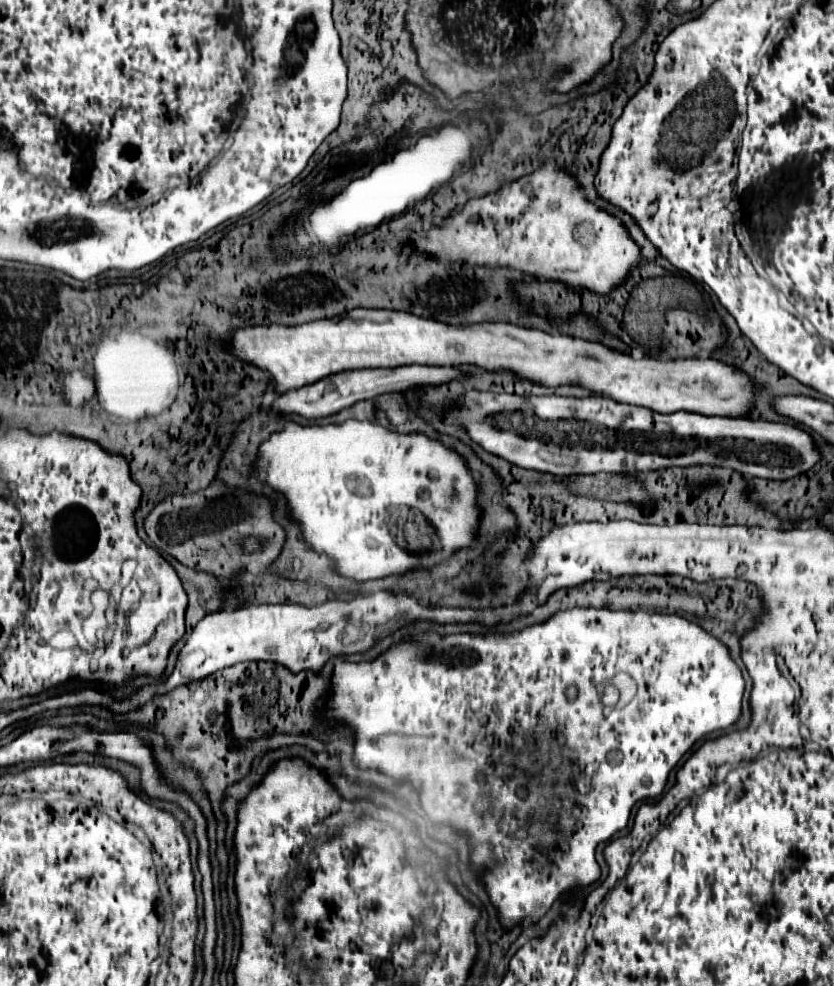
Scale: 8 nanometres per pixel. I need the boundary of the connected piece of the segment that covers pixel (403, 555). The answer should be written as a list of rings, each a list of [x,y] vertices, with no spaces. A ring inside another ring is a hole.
[[[346,421],[344,425],[326,427],[300,427],[288,423],[282,433],[274,433],[262,443],[260,477],[285,495],[291,518],[300,521],[302,533],[314,551],[332,557],[336,569],[356,581],[370,581],[442,563],[452,551],[468,547],[478,527],[478,509],[474,505],[476,485],[462,457],[424,435],[390,433],[368,421]],[[412,511],[420,511],[424,519],[434,523],[434,531],[438,531],[438,549],[408,545],[406,525],[412,519]]]

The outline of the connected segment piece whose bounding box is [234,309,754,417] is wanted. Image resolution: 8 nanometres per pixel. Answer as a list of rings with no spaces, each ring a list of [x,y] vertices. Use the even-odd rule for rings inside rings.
[[[354,309],[346,317],[322,319],[304,323],[298,327],[248,327],[234,333],[234,351],[246,363],[254,363],[260,369],[266,369],[276,383],[274,393],[282,395],[290,389],[300,389],[304,385],[316,383],[326,375],[348,371],[348,369],[366,369],[366,367],[398,367],[398,365],[476,365],[484,369],[510,369],[520,377],[528,377],[548,387],[560,387],[566,383],[576,383],[592,389],[596,395],[610,397],[628,405],[642,405],[662,413],[674,411],[692,411],[702,415],[722,415],[722,417],[742,417],[752,403],[752,385],[746,381],[738,369],[724,365],[716,359],[676,359],[676,361],[656,361],[656,359],[632,359],[630,355],[612,351],[600,343],[590,343],[584,339],[574,339],[566,335],[548,335],[542,331],[530,331],[508,323],[478,323],[470,327],[452,327],[432,319],[422,319],[402,311],[384,311],[384,309]]]

